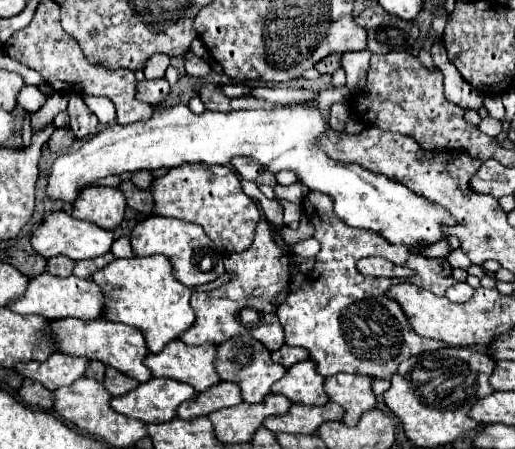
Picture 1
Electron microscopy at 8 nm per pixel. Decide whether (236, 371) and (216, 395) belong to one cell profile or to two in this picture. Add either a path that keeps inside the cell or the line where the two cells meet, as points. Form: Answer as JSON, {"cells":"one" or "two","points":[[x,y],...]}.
{"cells":"two","points":[[222,381],[234,382],[237,386],[240,386],[243,402]]}

